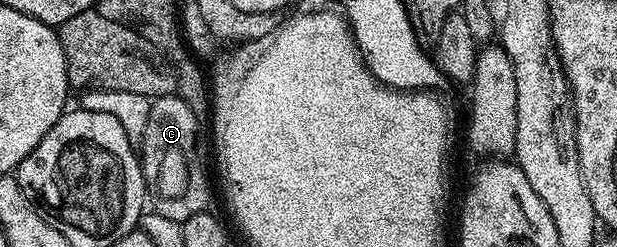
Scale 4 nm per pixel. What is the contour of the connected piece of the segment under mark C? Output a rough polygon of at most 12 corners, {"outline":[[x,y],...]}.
{"outline":[[151,101],[140,143],[152,210],[183,222],[207,209],[199,115]]}

